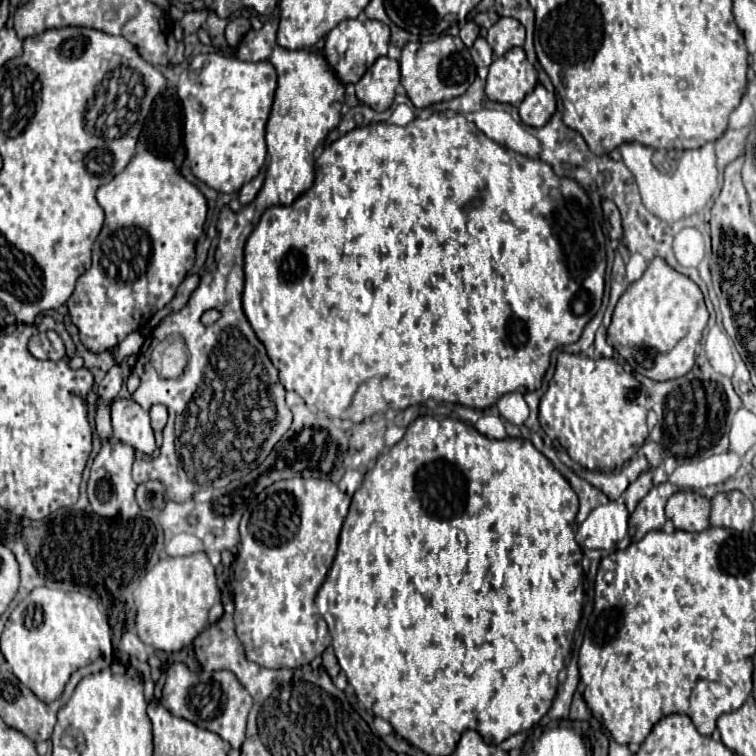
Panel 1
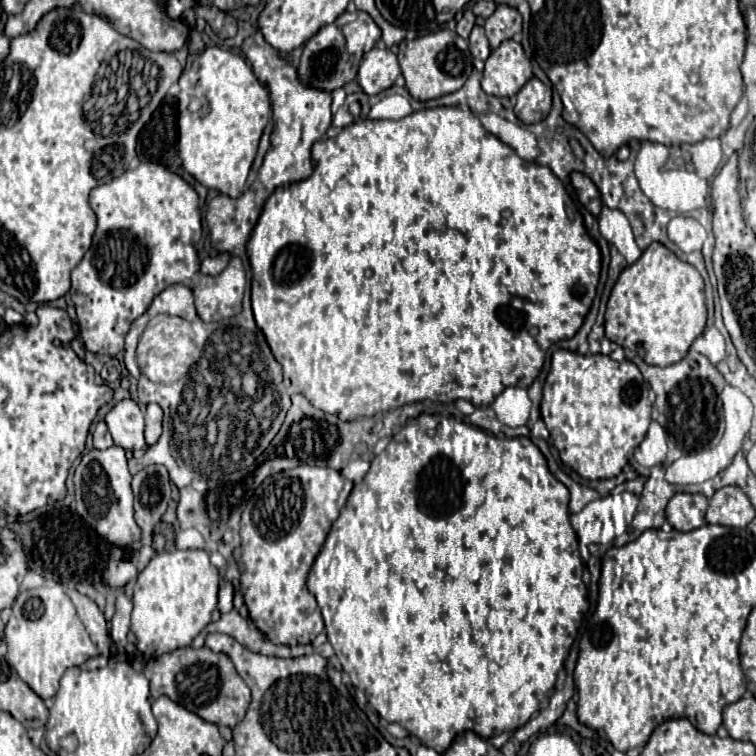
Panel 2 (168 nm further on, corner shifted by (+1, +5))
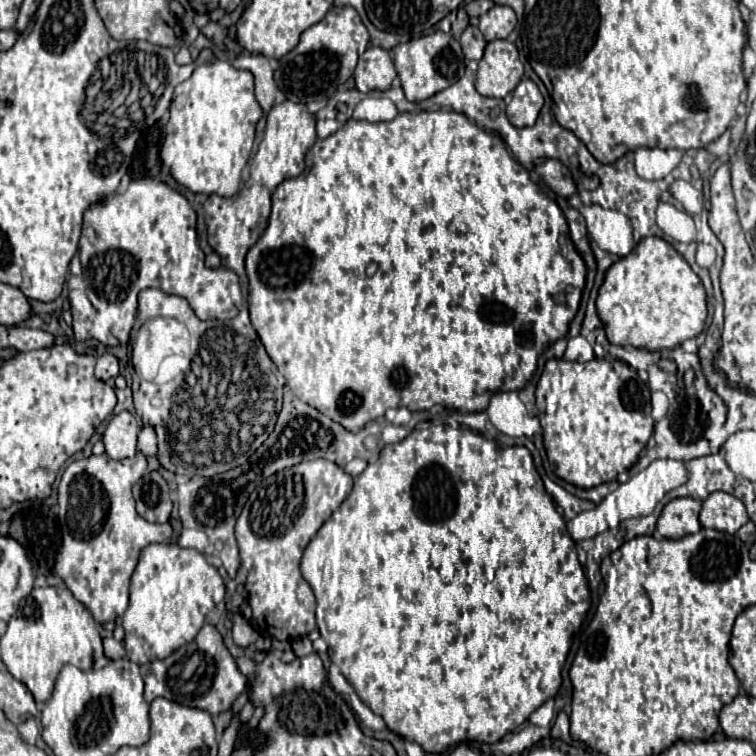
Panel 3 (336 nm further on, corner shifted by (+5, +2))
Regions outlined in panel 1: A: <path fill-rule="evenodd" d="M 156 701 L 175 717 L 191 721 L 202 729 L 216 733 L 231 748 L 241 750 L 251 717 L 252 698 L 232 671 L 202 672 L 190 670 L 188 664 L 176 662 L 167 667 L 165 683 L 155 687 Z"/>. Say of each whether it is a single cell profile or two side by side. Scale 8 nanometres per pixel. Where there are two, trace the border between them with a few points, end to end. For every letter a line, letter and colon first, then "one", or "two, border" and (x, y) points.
A: one

